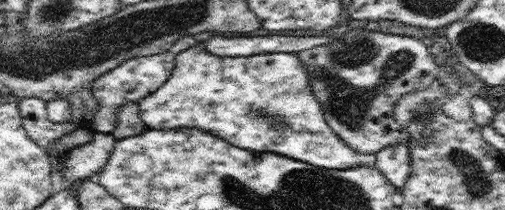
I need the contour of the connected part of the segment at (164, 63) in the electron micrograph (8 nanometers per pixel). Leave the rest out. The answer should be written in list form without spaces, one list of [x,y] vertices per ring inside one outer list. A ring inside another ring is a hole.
[[[193,37],[179,38],[172,47],[163,54],[150,56],[141,55],[137,58],[130,58],[122,62],[120,66],[116,66],[114,70],[110,70],[110,72],[96,78],[92,85],[92,92],[94,93],[94,97],[98,99],[98,103],[100,103],[100,110],[96,112],[93,122],[89,125],[90,129],[101,133],[113,133],[113,130],[116,129],[120,105],[126,103],[126,101],[138,102],[144,98],[144,95],[154,93],[154,91],[158,90],[172,74],[175,67],[176,56],[180,51],[186,50],[196,43],[197,41]]]

